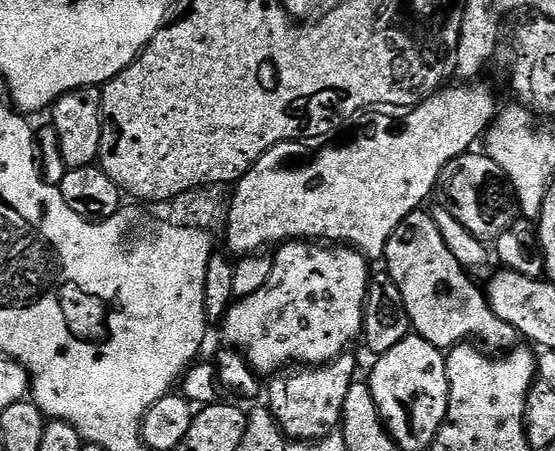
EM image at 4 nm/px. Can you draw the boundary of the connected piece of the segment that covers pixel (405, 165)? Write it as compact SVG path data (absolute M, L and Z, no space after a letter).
M464 82L457 88L445 87L419 101L416 107L403 113L404 120L391 120L380 116L365 136L353 144L341 148L321 147L320 160L312 168L300 168L300 172L284 172L284 168L272 168L272 156L262 154L256 165L235 185L230 196L228 248L232 254L260 254L271 244L285 242L331 242L336 246L355 248L356 251L376 262L384 255L394 230L432 191L437 191L446 169L463 152L469 151L476 139L483 137L492 127L497 115L496 96L488 84Z

